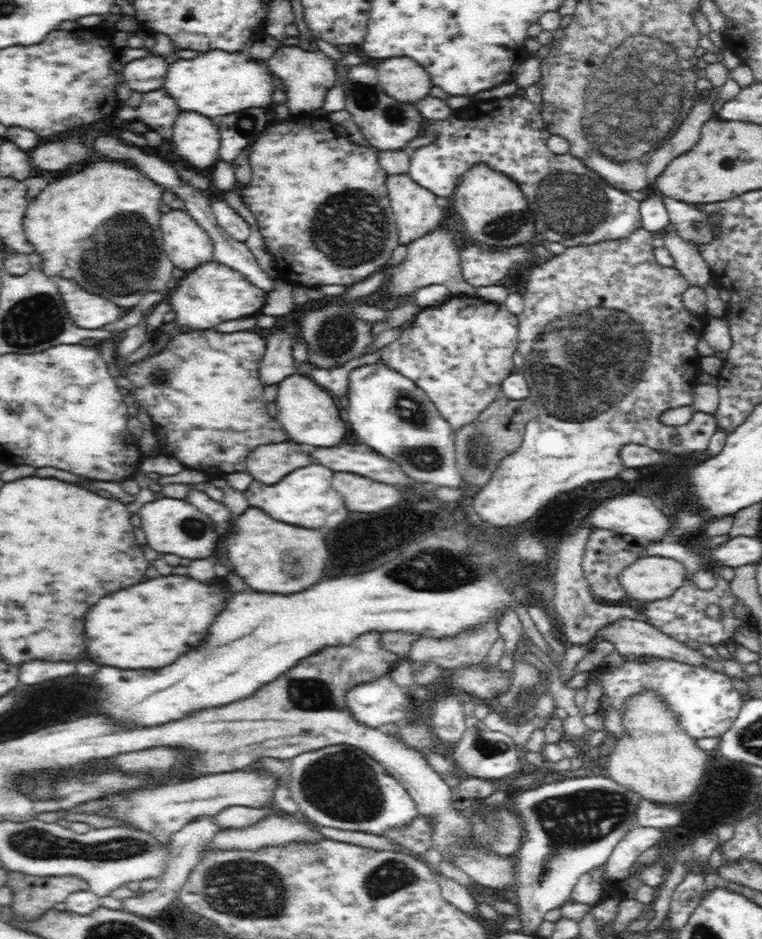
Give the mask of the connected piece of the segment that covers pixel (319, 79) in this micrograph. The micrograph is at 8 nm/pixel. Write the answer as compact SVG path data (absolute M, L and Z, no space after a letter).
M280 45L272 58L266 62L268 70L282 80L286 94L286 106L292 114L314 111L324 106L324 98L330 88L337 84L335 61L330 59L322 50L317 52L307 51L298 45Z

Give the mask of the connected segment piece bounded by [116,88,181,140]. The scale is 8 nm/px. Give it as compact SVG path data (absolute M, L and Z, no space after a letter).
M158 88L152 92L142 93L138 108L128 107L126 102L122 102L116 112L116 118L124 122L134 120L134 122L148 124L148 128L160 132L162 138L172 140L174 136L172 124L180 114L176 101L163 88Z

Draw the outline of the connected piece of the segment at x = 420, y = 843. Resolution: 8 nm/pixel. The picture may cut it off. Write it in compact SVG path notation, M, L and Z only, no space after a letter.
M418 814L406 826L388 829L380 835L391 840L396 846L424 855L426 850L433 846L432 834L434 834L432 821Z

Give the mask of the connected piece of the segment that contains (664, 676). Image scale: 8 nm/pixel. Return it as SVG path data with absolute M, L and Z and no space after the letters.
M628 656L622 668L608 670L596 674L598 684L602 686L602 694L608 696L610 706L616 712L626 712L626 702L630 696L640 694L644 690L653 690L673 712L688 737L718 738L724 735L735 722L745 695L736 690L734 680L720 670L715 670L708 664L690 664L685 660L658 660L658 657L641 656L640 659Z

